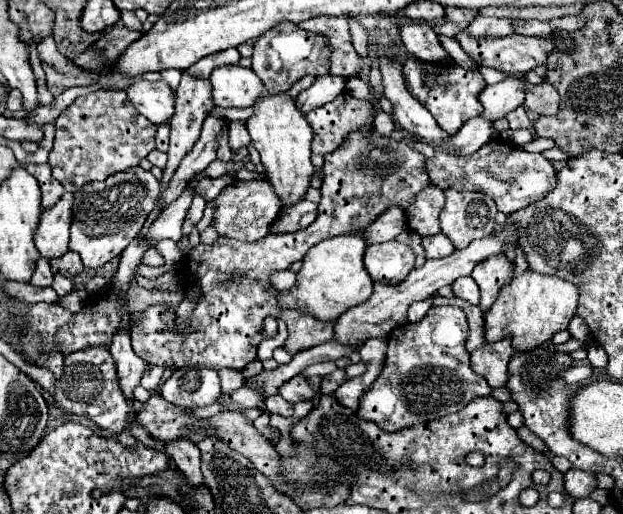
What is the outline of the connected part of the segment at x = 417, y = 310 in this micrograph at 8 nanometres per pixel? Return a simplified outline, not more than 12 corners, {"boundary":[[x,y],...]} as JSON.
{"boundary":[[432,298],[414,302],[408,322],[418,322],[432,308]]}

